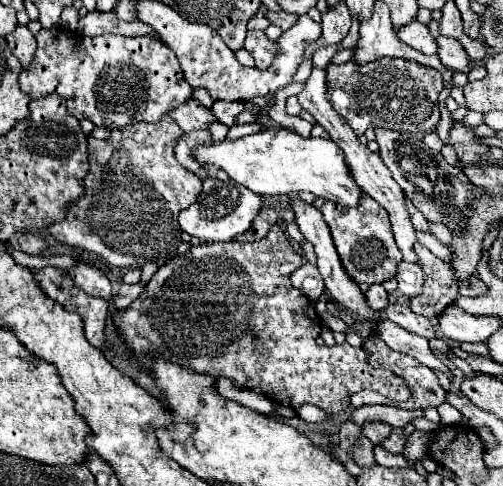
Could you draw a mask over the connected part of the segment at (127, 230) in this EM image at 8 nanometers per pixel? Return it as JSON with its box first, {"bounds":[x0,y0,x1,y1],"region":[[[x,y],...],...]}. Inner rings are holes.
{"bounds":[51,114,201,268],"region":[[[165,114],[159,122],[148,124],[134,122],[129,128],[119,128],[111,132],[107,140],[89,138],[89,172],[85,176],[85,196],[71,204],[71,210],[63,222],[51,224],[51,234],[71,246],[95,252],[103,256],[111,266],[119,268],[143,268],[147,262],[163,266],[173,256],[181,244],[181,228],[177,228],[177,216],[181,210],[189,208],[197,194],[201,192],[201,180],[185,170],[175,158],[175,144],[181,138],[181,128],[177,122]]]}

